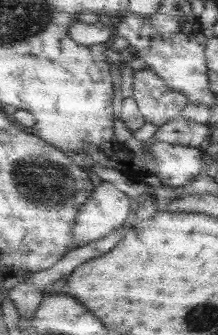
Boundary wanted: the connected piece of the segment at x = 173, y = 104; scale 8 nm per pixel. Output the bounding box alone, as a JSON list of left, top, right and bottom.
[134,69,192,127]

